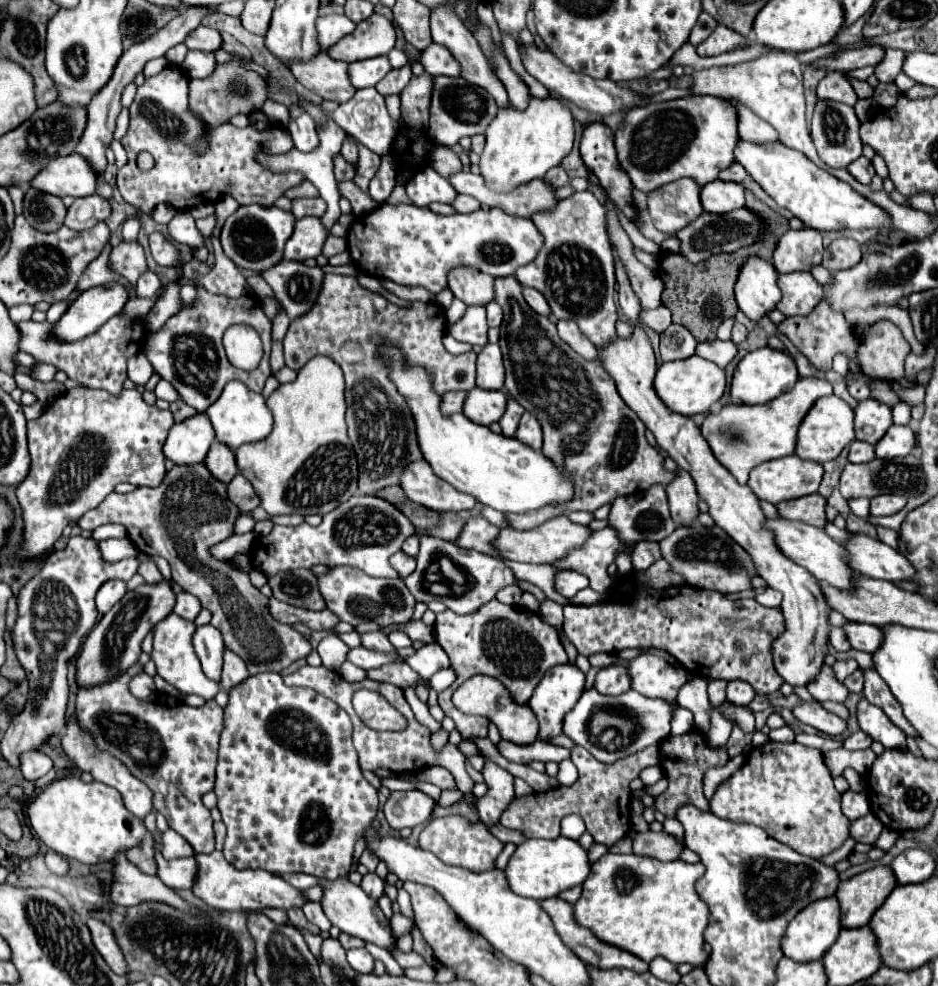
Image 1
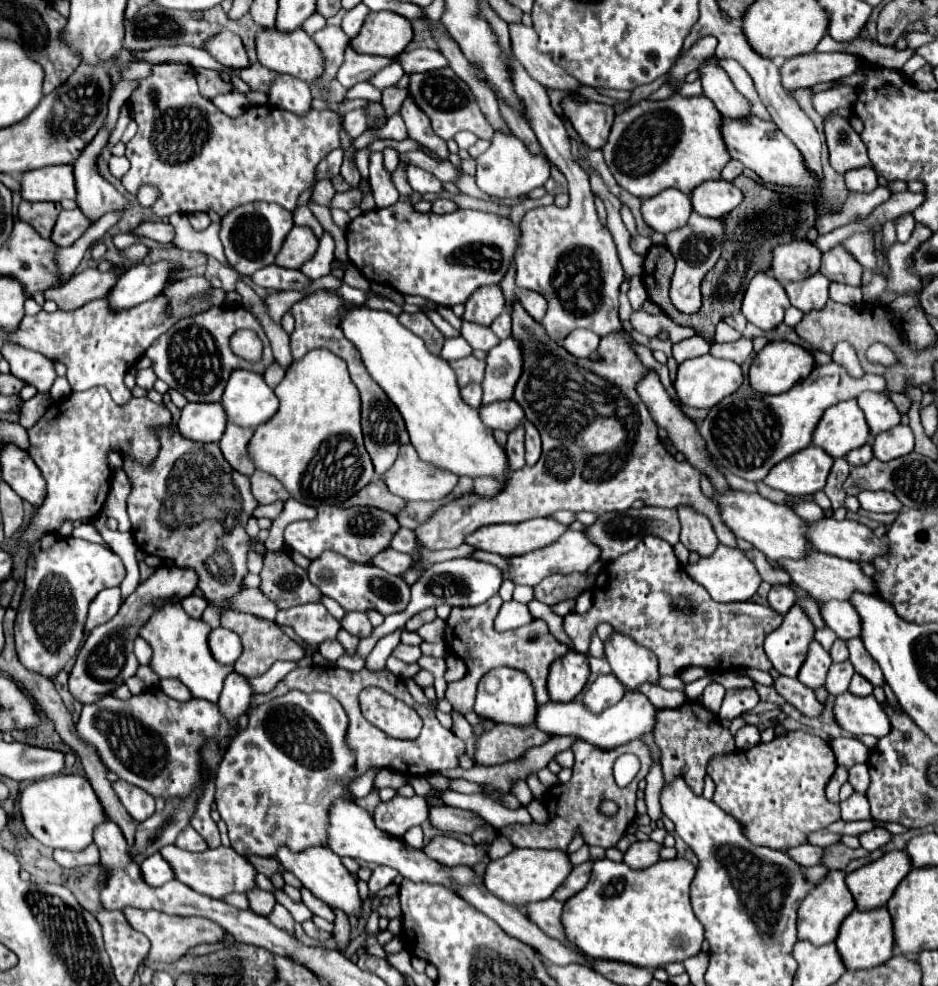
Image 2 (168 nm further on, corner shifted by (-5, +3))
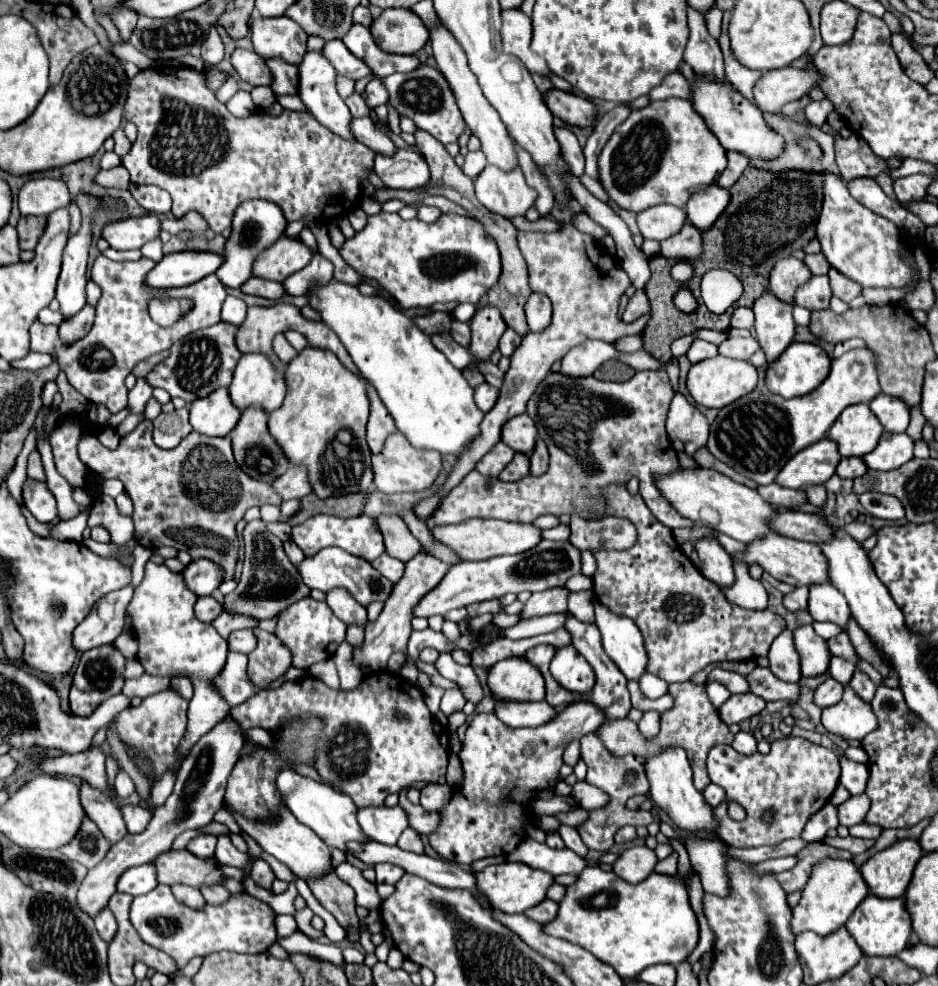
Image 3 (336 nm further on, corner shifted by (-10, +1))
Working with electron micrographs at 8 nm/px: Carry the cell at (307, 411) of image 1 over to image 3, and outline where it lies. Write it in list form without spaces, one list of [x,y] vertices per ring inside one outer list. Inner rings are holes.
[[[306,347],[286,367],[286,385],[288,385],[286,399],[268,417],[268,429],[270,429],[270,435],[284,449],[290,463],[308,467],[314,493],[320,499],[326,499],[334,495],[342,497],[350,493],[360,493],[372,487],[370,449],[366,445],[366,421],[368,421],[368,407],[370,407],[370,401],[366,395],[366,383],[356,373],[348,371],[332,351]]]

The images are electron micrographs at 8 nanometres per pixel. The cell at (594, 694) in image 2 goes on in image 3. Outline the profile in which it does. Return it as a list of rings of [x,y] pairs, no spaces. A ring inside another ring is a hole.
[[[572,703],[556,717],[540,727],[512,729],[496,715],[476,715],[462,741],[460,761],[464,769],[462,781],[452,789],[452,797],[440,813],[440,827],[428,835],[430,847],[448,861],[470,865],[492,855],[508,855],[526,839],[526,823],[536,819],[530,815],[532,801],[540,791],[554,789],[560,781],[562,753],[572,739],[580,739],[588,731],[596,731],[604,715],[592,703]]]

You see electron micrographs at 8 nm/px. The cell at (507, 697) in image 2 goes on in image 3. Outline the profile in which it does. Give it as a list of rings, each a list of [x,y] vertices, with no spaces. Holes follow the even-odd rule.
[[[510,657],[490,667],[488,687],[506,701],[542,701],[544,677],[524,657]]]

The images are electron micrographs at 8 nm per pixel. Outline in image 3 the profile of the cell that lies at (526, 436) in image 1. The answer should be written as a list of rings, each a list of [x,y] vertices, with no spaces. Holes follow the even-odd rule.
[[[540,439],[530,457],[530,473],[540,477],[544,475],[544,471],[548,471],[548,449],[546,449],[546,443]]]

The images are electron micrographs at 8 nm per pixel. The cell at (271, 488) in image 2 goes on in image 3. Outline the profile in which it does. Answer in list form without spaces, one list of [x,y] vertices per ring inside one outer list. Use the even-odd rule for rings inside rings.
[[[290,467],[282,477],[272,483],[272,487],[282,495],[282,499],[302,499],[312,493],[308,471],[304,471],[304,467]]]

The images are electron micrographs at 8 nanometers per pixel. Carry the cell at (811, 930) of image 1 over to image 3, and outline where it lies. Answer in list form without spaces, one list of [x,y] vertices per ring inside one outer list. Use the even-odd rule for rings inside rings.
[[[822,859],[802,889],[802,899],[792,911],[792,933],[798,935],[802,931],[814,931],[818,935],[828,935],[842,927],[854,909],[868,895],[868,885],[860,875],[860,869],[852,861],[840,859]]]

